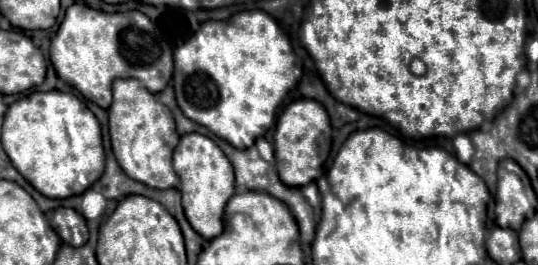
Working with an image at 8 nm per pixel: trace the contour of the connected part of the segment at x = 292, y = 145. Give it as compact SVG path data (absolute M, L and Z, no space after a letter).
M305 98L288 104L276 120L273 137L275 163L281 181L289 187L303 187L319 179L323 175L323 163L327 161L327 145L331 149L331 123L325 107L313 99Z

